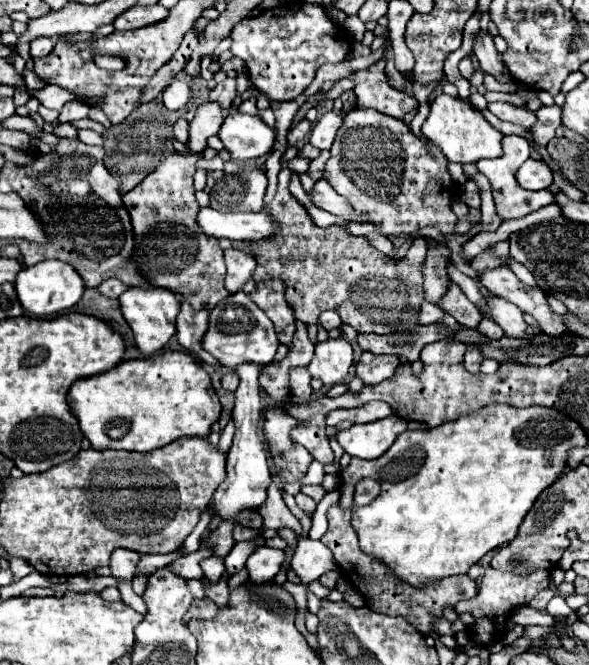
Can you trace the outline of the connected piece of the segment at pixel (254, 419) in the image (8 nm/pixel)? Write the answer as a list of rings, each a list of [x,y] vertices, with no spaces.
[[[245,364],[237,368],[237,374],[241,378],[241,384],[235,392],[235,408],[233,408],[233,420],[237,426],[233,446],[227,456],[227,478],[225,482],[215,490],[209,508],[213,510],[213,518],[219,518],[219,524],[209,532],[205,540],[201,540],[201,546],[209,546],[213,550],[213,556],[225,558],[235,540],[233,540],[233,528],[237,526],[237,516],[243,510],[257,508],[265,496],[269,486],[269,460],[267,460],[267,442],[259,430],[261,420],[261,388],[259,388],[259,366],[257,364]]]

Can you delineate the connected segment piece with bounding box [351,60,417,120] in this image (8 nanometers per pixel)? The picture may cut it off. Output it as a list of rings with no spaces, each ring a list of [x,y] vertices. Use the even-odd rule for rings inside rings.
[[[379,60],[369,70],[359,70],[359,72],[355,72],[351,76],[355,80],[355,88],[353,90],[357,94],[357,108],[373,108],[373,110],[377,110],[381,114],[387,114],[387,116],[393,116],[393,118],[401,120],[407,112],[411,112],[411,110],[417,108],[417,100],[411,98],[405,92],[399,92],[399,90],[391,88],[387,84],[387,78],[385,78],[383,68],[385,68],[385,60]]]

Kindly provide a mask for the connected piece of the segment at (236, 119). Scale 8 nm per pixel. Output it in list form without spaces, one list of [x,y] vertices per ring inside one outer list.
[[[229,114],[219,130],[223,148],[231,154],[231,162],[245,164],[271,152],[275,142],[275,130],[271,130],[261,118],[249,114]]]

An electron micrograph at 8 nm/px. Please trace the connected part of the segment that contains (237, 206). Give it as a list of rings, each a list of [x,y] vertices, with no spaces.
[[[251,164],[237,174],[225,174],[211,190],[211,208],[223,212],[261,212],[267,176],[263,168]]]

